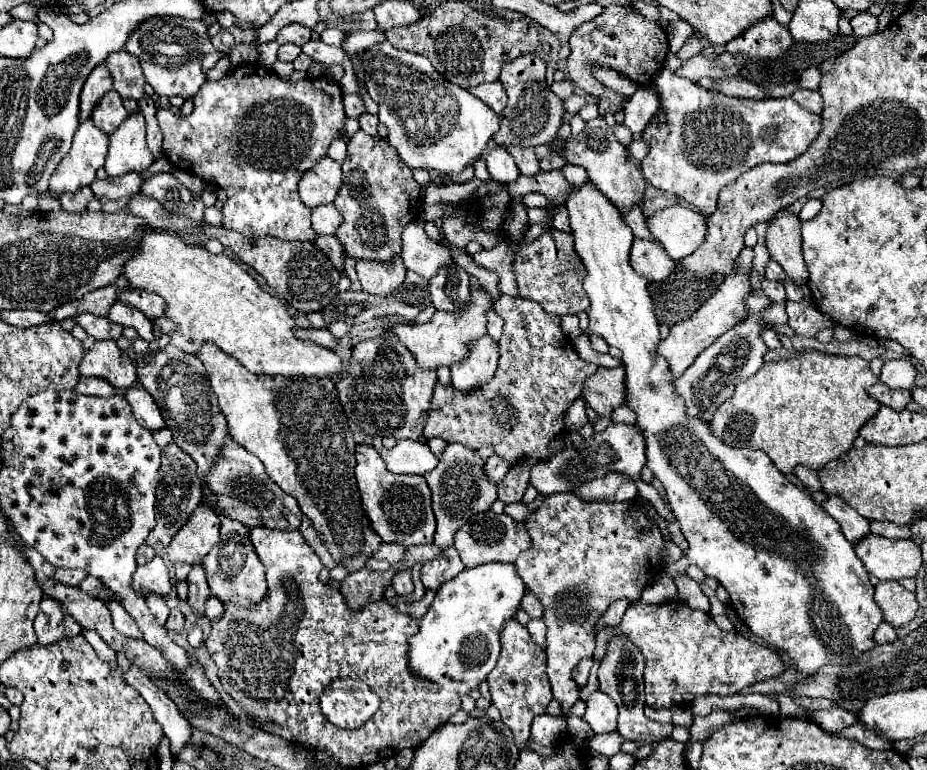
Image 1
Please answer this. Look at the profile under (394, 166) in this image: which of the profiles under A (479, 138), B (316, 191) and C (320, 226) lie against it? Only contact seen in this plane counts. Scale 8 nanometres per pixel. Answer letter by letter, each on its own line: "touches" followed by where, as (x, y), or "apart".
A: touches (397, 155)
B: touches (340, 183)
C: touches (340, 217)

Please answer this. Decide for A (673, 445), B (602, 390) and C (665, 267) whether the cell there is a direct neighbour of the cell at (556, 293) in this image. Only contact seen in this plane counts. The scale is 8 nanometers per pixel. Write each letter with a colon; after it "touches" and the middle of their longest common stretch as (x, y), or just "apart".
A: touches (584, 271)
B: apart
C: apart

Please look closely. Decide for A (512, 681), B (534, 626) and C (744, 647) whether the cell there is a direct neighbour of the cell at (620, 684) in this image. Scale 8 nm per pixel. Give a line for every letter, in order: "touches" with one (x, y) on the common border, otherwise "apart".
A: apart
B: apart
C: touches (643, 660)

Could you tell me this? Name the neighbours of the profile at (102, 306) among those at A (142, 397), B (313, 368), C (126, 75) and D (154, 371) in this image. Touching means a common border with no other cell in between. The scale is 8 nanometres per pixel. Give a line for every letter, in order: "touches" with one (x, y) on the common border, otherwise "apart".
A: apart
B: touches (128, 280)
C: apart
D: apart

